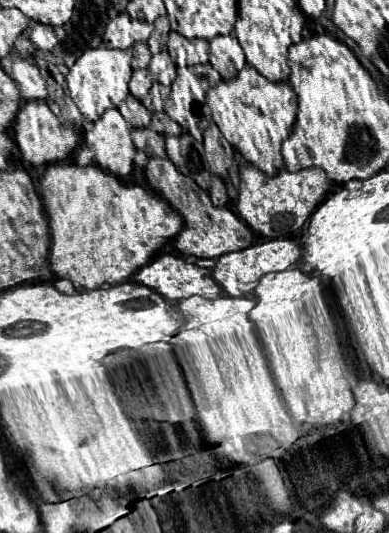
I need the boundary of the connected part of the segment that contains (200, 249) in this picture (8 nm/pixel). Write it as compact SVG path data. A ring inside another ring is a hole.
M150 158L146 164L146 178L150 186L160 192L184 218L184 228L176 236L176 248L182 256L198 256L198 258L218 258L226 252L244 250L252 246L252 230L246 226L234 212L228 208L216 208L210 202L206 190L196 186L192 178L180 174L176 166L168 158Z

